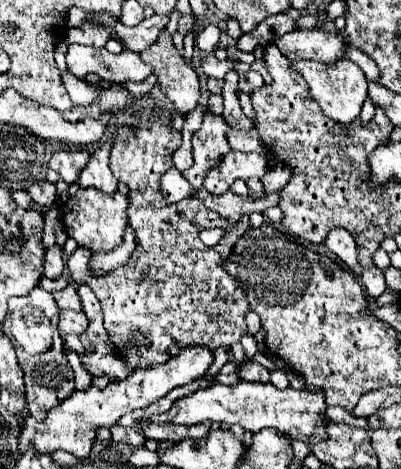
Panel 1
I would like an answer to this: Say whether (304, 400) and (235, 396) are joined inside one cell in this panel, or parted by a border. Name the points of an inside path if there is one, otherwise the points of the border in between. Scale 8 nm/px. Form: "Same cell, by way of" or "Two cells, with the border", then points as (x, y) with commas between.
Same cell, by way of (294, 397)

